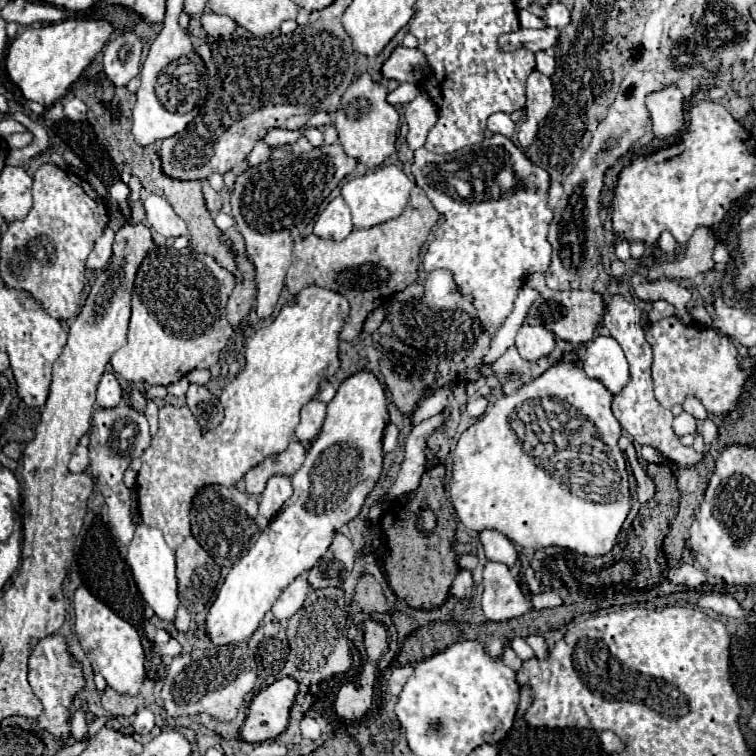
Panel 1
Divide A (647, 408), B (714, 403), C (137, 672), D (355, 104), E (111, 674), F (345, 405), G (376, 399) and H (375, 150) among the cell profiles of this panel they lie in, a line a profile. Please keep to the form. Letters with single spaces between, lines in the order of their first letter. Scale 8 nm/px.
A
B
C E
D H
F G

